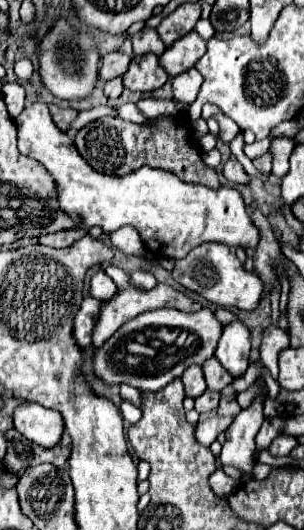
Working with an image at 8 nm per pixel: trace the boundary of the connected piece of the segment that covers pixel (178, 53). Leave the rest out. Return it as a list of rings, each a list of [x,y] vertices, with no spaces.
[[[191,30],[183,38],[175,40],[169,48],[165,48],[165,52],[159,56],[159,64],[167,70],[169,76],[177,76],[195,66],[195,62],[205,54],[205,50],[205,40],[195,30]]]

